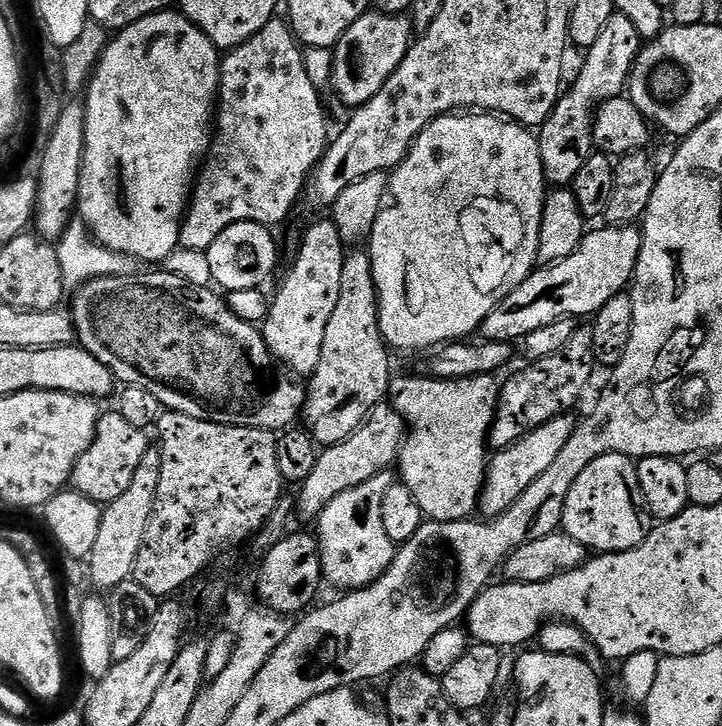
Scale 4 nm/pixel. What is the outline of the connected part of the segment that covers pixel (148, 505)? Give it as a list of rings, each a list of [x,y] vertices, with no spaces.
[[[149,447],[148,452],[138,464],[130,487],[114,498],[114,502],[103,505],[102,526],[98,526],[98,538],[94,550],[86,561],[87,579],[96,588],[110,590],[123,580],[129,579],[136,568],[138,550],[146,538],[146,526],[150,526],[150,514],[154,510],[154,498],[158,494],[158,474],[160,473],[160,449]]]

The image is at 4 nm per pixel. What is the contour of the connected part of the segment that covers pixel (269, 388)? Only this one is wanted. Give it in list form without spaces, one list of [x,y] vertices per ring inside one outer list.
[[[148,270],[144,280],[139,280],[139,275],[131,276],[103,276],[97,280],[86,282],[81,288],[75,289],[70,305],[72,321],[76,327],[76,339],[79,347],[84,348],[90,354],[94,354],[94,358],[98,358],[98,362],[102,362],[116,377],[117,381],[124,386],[138,386],[150,390],[150,394],[154,394],[154,398],[158,398],[161,409],[170,412],[181,412],[190,418],[198,418],[206,422],[214,422],[215,424],[229,424],[235,428],[264,428],[268,432],[276,432],[277,430],[288,430],[293,427],[292,424],[301,419],[304,410],[304,398],[306,388],[303,383],[297,382],[295,379],[289,378],[287,375],[276,377],[274,361],[272,353],[269,352],[266,342],[264,341],[264,333],[259,327],[250,322],[246,322],[242,318],[238,318],[238,314],[234,314],[234,310],[228,308],[227,301],[212,293],[211,287],[199,288],[193,284],[189,284],[187,280],[183,280],[181,276],[175,276],[173,272],[167,270]]]

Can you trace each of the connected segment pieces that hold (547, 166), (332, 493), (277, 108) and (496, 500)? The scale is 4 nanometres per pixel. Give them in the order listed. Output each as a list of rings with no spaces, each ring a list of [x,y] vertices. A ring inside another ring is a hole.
[[[617,12],[606,22],[602,34],[594,41],[594,46],[586,49],[588,56],[572,89],[561,95],[559,104],[554,106],[550,118],[538,129],[540,141],[540,158],[545,181],[552,186],[571,185],[573,178],[582,170],[582,162],[593,154],[591,147],[580,148],[580,112],[595,113],[597,107],[610,98],[625,95],[628,79],[632,73],[634,62],[638,58],[642,41],[638,30],[634,30],[634,22],[626,18],[626,14]]]
[[[391,403],[377,404],[376,409],[364,419],[364,424],[358,426],[358,430],[354,430],[354,434],[346,438],[346,442],[324,448],[317,455],[314,470],[310,470],[310,478],[306,478],[304,483],[299,485],[297,510],[308,519],[308,522],[315,521],[320,512],[326,510],[326,506],[334,502],[334,498],[338,498],[338,494],[354,486],[362,486],[362,482],[374,478],[374,474],[389,471],[399,457],[405,435],[406,425]]]
[[[274,18],[265,28],[258,30],[244,44],[231,49],[221,59],[220,62],[220,90],[218,93],[218,103],[214,113],[214,135],[212,147],[208,149],[208,155],[196,177],[196,187],[192,190],[192,199],[188,206],[188,211],[184,213],[184,222],[180,225],[179,247],[186,252],[207,252],[209,246],[230,226],[238,222],[254,222],[265,226],[280,224],[292,212],[292,207],[296,204],[296,199],[300,200],[302,193],[308,183],[308,177],[316,171],[317,164],[324,156],[324,151],[328,149],[330,143],[330,132],[328,136],[328,120],[324,117],[324,104],[320,101],[321,89],[314,86],[310,74],[306,74],[304,65],[304,54],[296,36],[292,33],[291,27],[283,19]]]
[[[565,414],[555,416],[554,419],[548,420],[538,430],[526,434],[514,446],[499,449],[491,457],[488,465],[488,471],[484,473],[484,485],[480,491],[480,502],[478,512],[481,517],[495,518],[501,516],[526,490],[530,487],[530,482],[535,482],[539,476],[546,474],[546,469],[558,459],[558,454],[566,447],[566,442],[574,434],[577,426],[575,419],[571,420],[571,415]]]

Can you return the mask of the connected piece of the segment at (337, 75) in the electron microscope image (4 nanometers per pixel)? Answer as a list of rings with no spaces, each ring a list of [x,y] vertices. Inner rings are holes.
[[[369,10],[360,16],[354,26],[342,34],[332,54],[332,86],[341,102],[349,104],[352,110],[370,102],[370,98],[386,86],[390,74],[398,70],[413,40],[414,29],[407,15]]]

